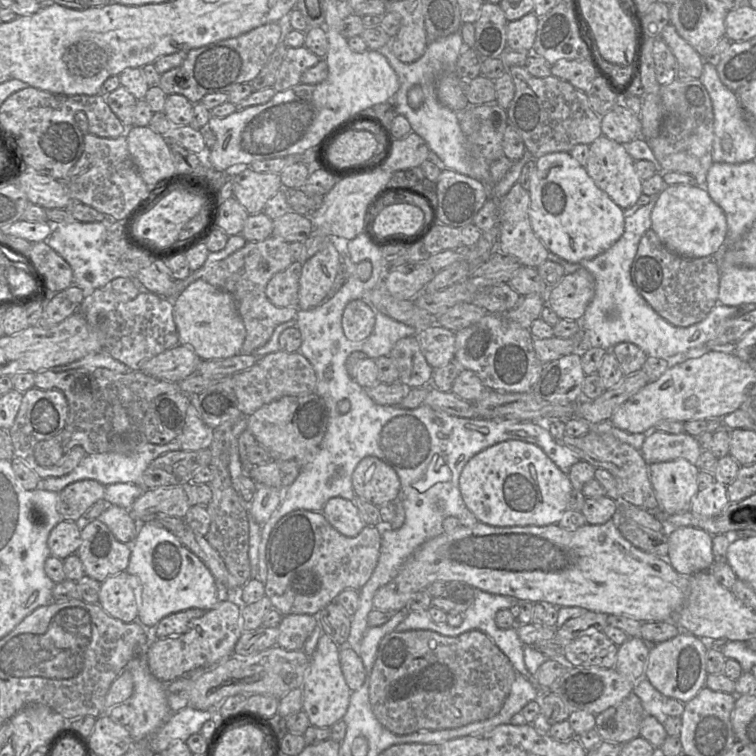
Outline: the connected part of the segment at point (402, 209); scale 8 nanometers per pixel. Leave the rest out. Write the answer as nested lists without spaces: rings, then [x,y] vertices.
[[[409,203],[391,204],[378,215],[374,231],[378,235],[402,233],[414,235],[426,220],[423,210]]]

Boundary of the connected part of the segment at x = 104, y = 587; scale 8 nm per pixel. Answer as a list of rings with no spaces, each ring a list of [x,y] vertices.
[[[125,570],[101,582],[98,603],[110,616],[130,623],[138,619],[141,593],[139,578]]]

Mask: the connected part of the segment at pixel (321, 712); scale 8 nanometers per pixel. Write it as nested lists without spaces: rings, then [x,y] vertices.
[[[326,633],[319,639],[315,652],[310,657],[303,684],[303,707],[310,724],[316,727],[330,728],[343,720],[349,704],[352,690],[345,681],[340,665],[340,646]]]

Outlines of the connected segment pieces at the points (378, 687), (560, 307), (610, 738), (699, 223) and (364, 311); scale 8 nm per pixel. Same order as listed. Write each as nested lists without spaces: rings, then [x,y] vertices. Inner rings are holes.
[[[430,630],[393,631],[380,641],[370,678],[369,700],[379,722],[397,735],[459,728],[497,715],[515,677],[516,670],[509,658],[480,630],[458,636],[444,636]]]
[[[585,268],[566,274],[562,280],[541,295],[545,306],[551,308],[560,319],[579,320],[585,313],[587,306],[595,294],[595,279]]]
[[[632,692],[618,704],[596,715],[594,729],[603,741],[624,744],[640,736],[640,724],[645,715],[639,697]]]
[[[669,185],[658,195],[651,212],[651,229],[672,252],[688,258],[719,255],[727,244],[727,220],[723,210],[712,200],[707,190],[698,185]]]
[[[362,299],[350,301],[343,311],[342,328],[352,342],[360,342],[369,337],[375,325],[376,310]]]

